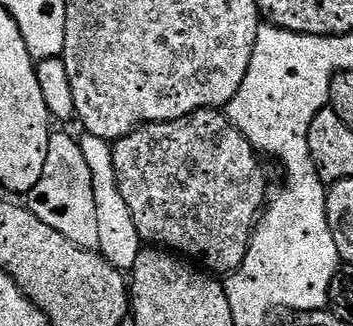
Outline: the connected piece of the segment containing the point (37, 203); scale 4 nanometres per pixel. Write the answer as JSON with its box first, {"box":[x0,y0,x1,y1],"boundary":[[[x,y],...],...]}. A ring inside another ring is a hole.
{"box":[25,132,99,249],"boundary":[[[52,132],[49,139],[48,157],[45,158],[41,180],[26,194],[25,204],[53,230],[82,249],[99,249],[97,203],[93,194],[93,179],[89,163],[81,152],[78,140],[67,133]]]}

